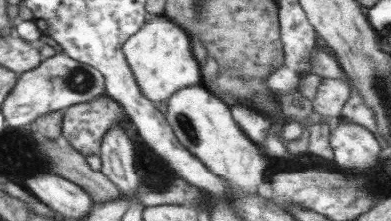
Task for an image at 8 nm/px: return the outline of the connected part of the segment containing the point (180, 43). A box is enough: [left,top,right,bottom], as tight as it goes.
[123,16,198,104]

